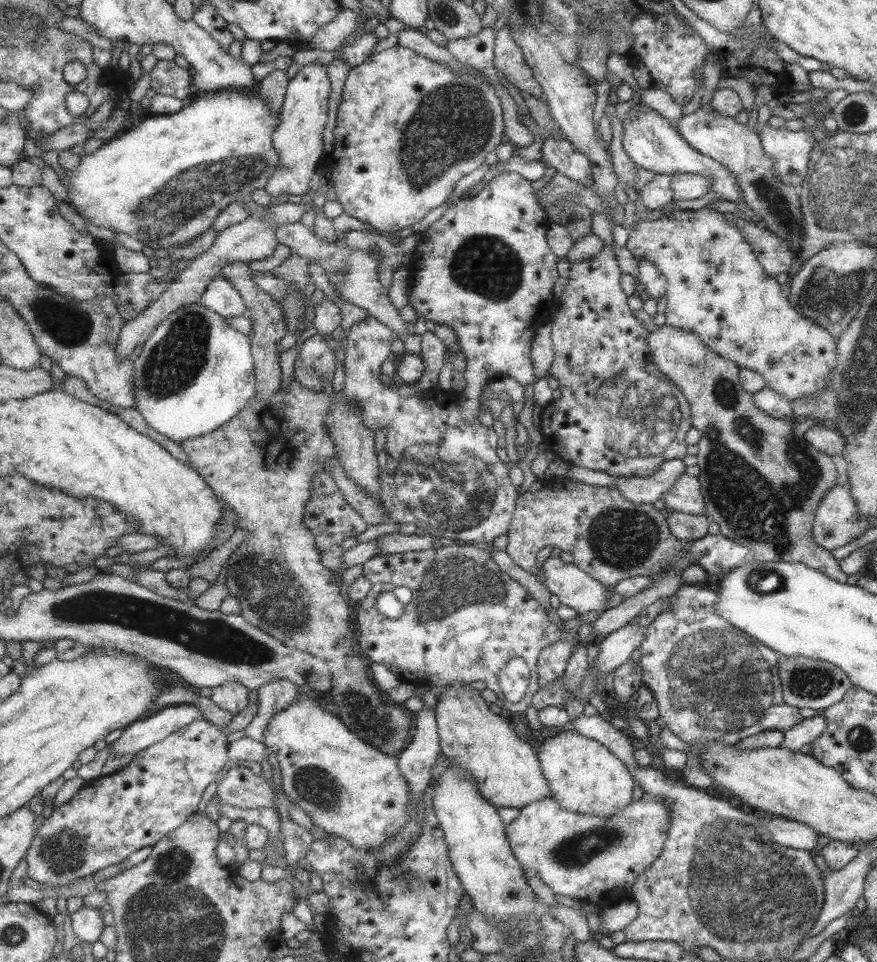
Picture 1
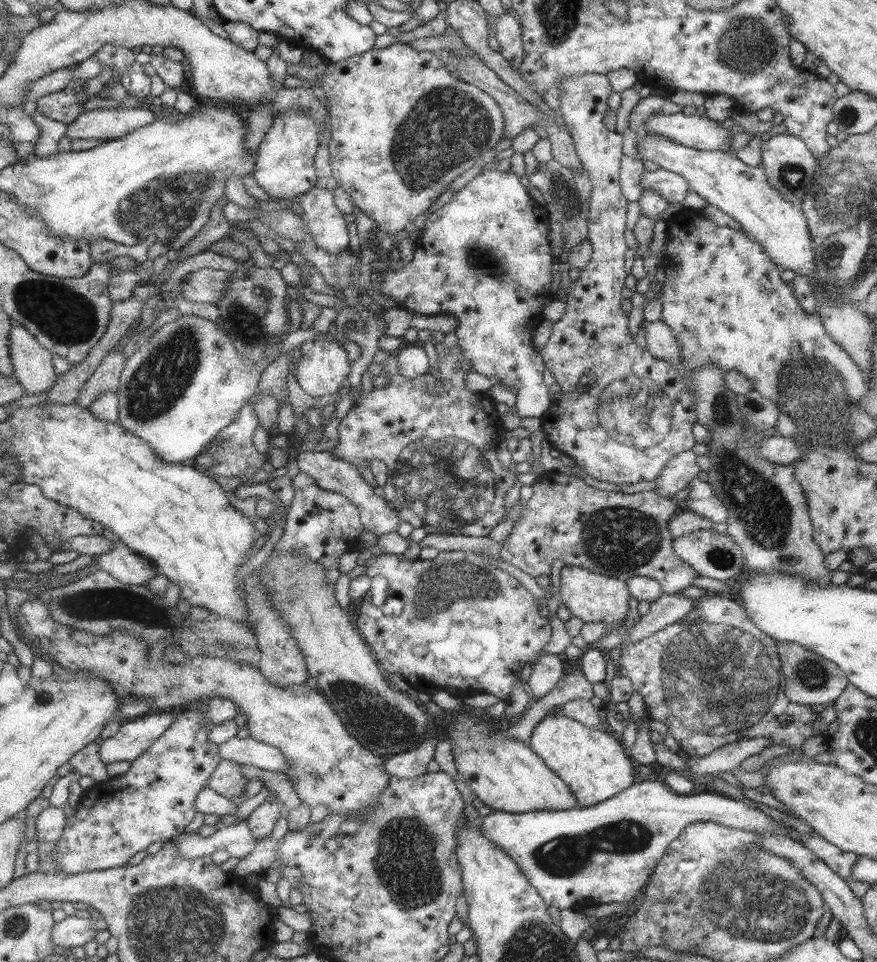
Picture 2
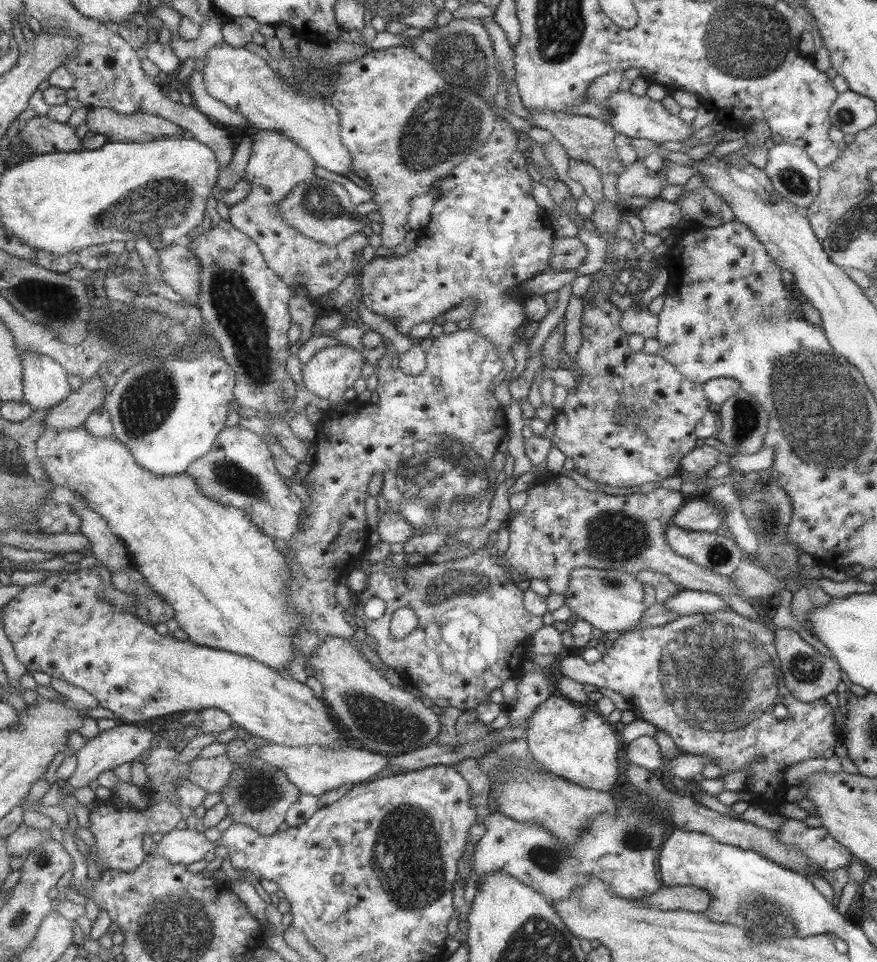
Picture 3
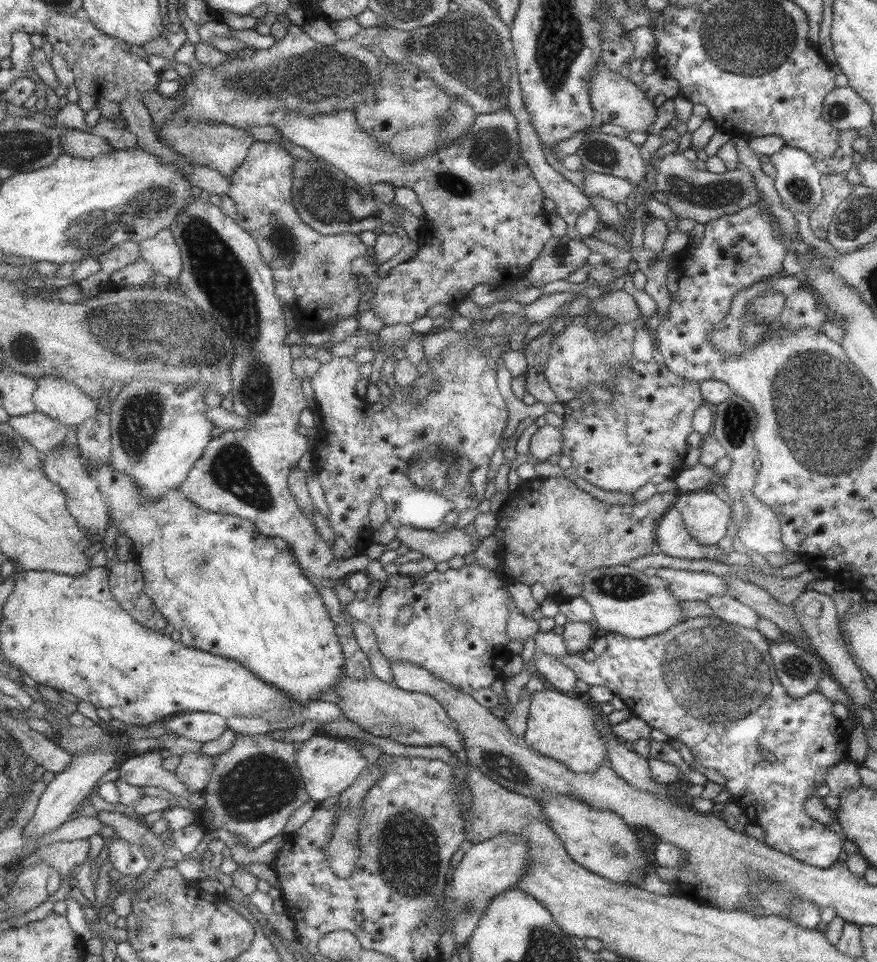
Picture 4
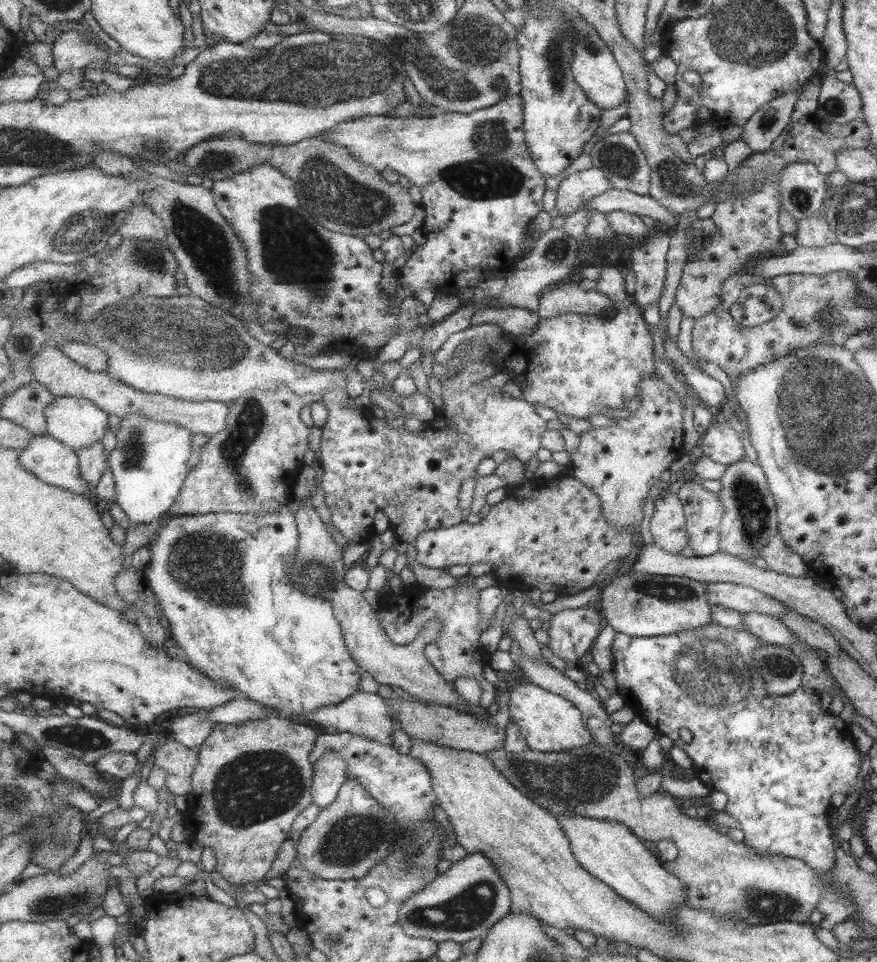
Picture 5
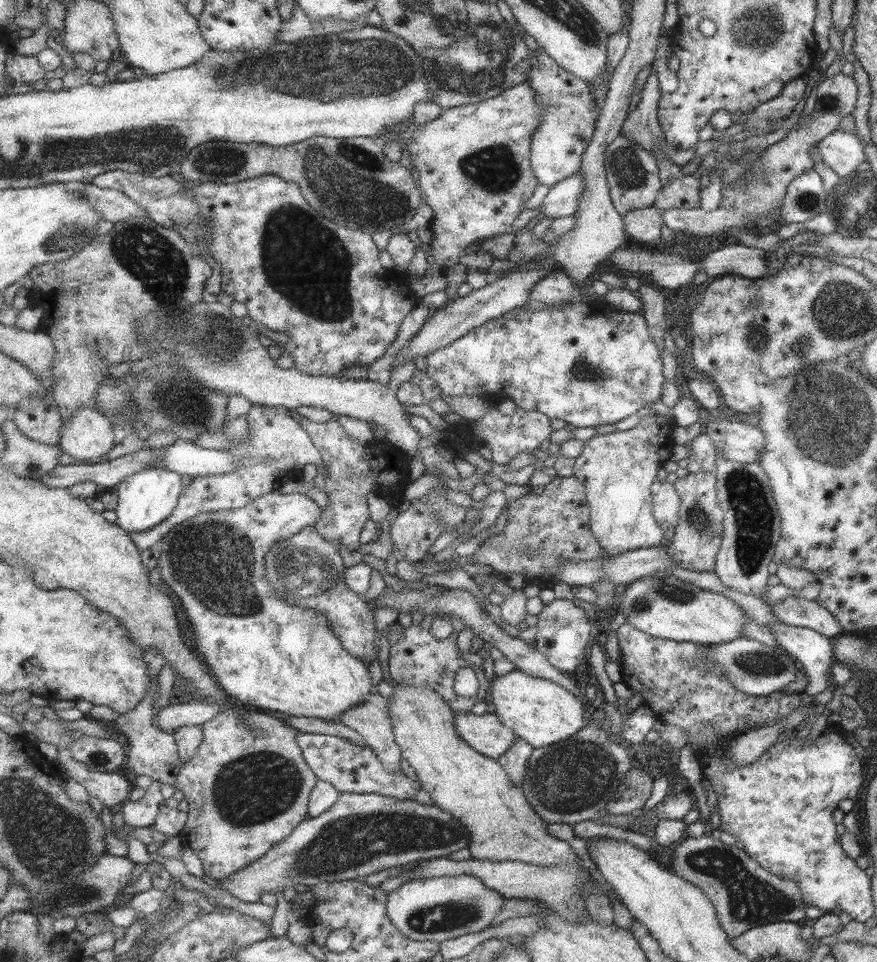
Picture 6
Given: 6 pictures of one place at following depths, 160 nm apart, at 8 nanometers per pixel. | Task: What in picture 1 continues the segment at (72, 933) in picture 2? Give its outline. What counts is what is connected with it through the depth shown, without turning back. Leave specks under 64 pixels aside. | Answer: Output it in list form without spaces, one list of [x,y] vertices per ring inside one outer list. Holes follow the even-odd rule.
[[[82,905],[79,911],[71,914],[72,929],[80,942],[92,944],[99,941],[105,930],[103,912],[106,908],[107,906],[97,910],[97,908],[91,909]]]

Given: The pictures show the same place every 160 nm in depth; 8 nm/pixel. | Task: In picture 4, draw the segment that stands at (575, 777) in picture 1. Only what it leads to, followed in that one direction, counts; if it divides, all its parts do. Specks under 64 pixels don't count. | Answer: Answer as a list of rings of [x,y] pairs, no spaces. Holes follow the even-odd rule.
[[[549,689],[532,694],[523,736],[535,752],[559,761],[571,772],[595,772],[607,760],[608,750],[602,734],[593,726],[593,712],[578,695]]]

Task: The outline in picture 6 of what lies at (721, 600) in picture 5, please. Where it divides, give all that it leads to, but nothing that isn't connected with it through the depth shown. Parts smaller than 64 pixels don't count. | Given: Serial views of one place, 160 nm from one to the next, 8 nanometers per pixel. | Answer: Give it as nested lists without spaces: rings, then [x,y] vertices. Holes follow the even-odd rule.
[[[763,587],[762,593],[758,594],[758,598],[761,599],[761,602],[765,602],[769,606],[771,614],[777,618],[779,622],[786,624],[787,626],[795,626],[801,628],[813,629],[815,632],[825,636],[827,638],[832,638],[835,635],[841,634],[839,625],[837,624],[836,618],[833,618],[826,608],[823,608],[816,600],[808,601],[807,599],[797,598],[792,596],[786,596],[781,598],[774,603],[768,601],[765,594],[767,594],[767,587]]]

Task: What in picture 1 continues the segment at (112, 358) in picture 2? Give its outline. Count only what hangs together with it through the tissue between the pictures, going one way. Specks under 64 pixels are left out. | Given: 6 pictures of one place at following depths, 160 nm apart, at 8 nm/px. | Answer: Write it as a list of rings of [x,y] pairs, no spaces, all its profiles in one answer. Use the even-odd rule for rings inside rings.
[[[293,198],[286,203],[274,203],[269,207],[270,218],[251,215],[247,220],[239,224],[234,224],[231,228],[227,228],[227,231],[223,231],[221,235],[218,235],[215,244],[189,262],[189,265],[179,274],[178,280],[167,289],[167,292],[158,301],[156,300],[137,318],[128,321],[124,325],[122,336],[120,337],[120,345],[118,346],[120,359],[131,358],[133,352],[135,352],[135,348],[145,344],[155,334],[157,327],[170,314],[173,314],[173,312],[186,304],[199,303],[205,292],[207,292],[209,285],[214,281],[214,278],[229,263],[248,263],[253,262],[253,260],[265,260],[265,257],[273,256],[275,248],[280,243],[275,236],[277,235],[278,226],[299,222],[303,218],[303,214],[307,212],[307,208],[303,206],[303,203]]]

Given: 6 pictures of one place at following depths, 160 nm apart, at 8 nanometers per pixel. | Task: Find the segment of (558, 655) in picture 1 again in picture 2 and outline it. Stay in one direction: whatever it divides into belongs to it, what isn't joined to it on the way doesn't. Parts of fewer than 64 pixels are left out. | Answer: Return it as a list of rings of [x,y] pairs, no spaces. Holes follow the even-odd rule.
[[[542,654],[529,665],[524,680],[534,699],[546,695],[564,674],[563,664],[556,654]]]

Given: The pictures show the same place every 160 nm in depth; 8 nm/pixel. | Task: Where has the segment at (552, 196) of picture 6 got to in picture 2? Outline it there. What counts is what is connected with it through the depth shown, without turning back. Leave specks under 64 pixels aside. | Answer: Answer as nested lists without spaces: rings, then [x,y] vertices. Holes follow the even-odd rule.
[[[662,168],[649,173],[644,171],[640,178],[640,185],[642,190],[656,190],[668,203],[683,202],[687,191],[690,190],[688,182],[682,176]]]

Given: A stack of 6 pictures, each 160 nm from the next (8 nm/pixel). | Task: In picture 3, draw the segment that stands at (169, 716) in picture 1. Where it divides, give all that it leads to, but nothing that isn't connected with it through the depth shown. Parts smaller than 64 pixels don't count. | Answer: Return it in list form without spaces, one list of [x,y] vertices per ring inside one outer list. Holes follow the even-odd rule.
[[[122,724],[111,730],[101,731],[96,737],[90,738],[79,752],[75,752],[77,767],[67,780],[66,788],[83,788],[89,782],[98,780],[99,775],[106,770],[113,770],[121,764],[137,760],[145,750],[151,748],[151,742],[157,733],[140,724]]]

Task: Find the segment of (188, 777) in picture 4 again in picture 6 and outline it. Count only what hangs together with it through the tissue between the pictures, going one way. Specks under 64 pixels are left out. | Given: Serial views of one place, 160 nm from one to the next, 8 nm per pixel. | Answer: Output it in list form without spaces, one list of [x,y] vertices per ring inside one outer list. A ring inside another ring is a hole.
[[[148,692],[146,699],[137,706],[135,711],[120,715],[118,720],[107,723],[107,725],[126,736],[128,741],[126,766],[131,768],[135,775],[143,774],[143,776],[149,776],[151,779],[177,788],[180,772],[186,766],[186,762],[179,754],[178,742],[174,735],[153,725],[153,708],[155,708],[153,701],[152,692]]]

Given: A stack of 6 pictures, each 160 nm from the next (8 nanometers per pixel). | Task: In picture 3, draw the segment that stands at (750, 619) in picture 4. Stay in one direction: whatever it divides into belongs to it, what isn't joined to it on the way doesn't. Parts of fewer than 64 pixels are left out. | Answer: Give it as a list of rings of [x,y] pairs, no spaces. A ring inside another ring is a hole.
[[[679,589],[670,599],[662,602],[666,610],[675,614],[689,616],[690,614],[711,614],[717,611],[726,611],[728,608],[716,594],[698,590]]]

